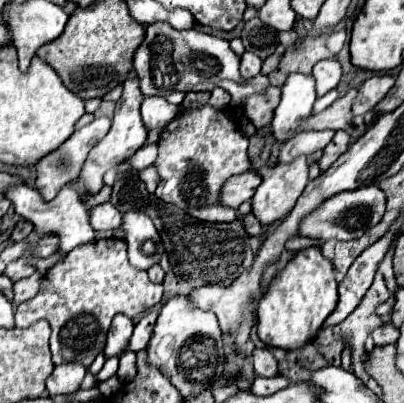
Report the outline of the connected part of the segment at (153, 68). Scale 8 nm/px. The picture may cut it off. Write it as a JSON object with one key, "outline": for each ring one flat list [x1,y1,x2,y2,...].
{"outline":[[160,22,146,28,146,38,134,54,134,70,138,74,140,90,144,96,168,96,174,90,210,92,222,86,226,92,232,94,232,104,242,108,248,96,266,92,270,80,268,76,258,74,256,78,242,82,238,66,240,58,232,52,230,40,200,30,174,30,172,26]]}

